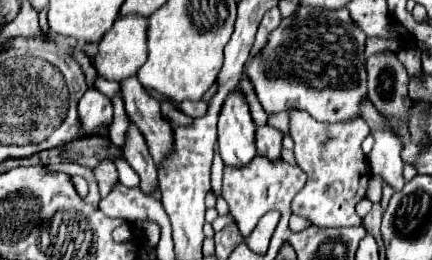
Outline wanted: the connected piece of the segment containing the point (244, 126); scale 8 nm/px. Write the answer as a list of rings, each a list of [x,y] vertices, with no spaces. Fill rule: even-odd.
[[[238,90],[226,98],[218,120],[218,154],[224,166],[246,166],[256,156],[256,126]]]

